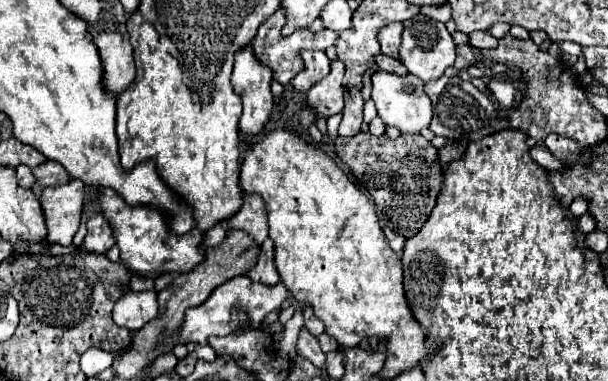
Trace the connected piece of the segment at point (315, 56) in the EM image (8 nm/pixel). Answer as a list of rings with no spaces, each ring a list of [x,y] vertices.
[[[304,50],[302,60],[306,62],[306,70],[296,74],[296,78],[292,80],[292,86],[298,92],[308,92],[310,86],[320,82],[330,72],[330,62],[324,52],[312,52],[312,50]]]

